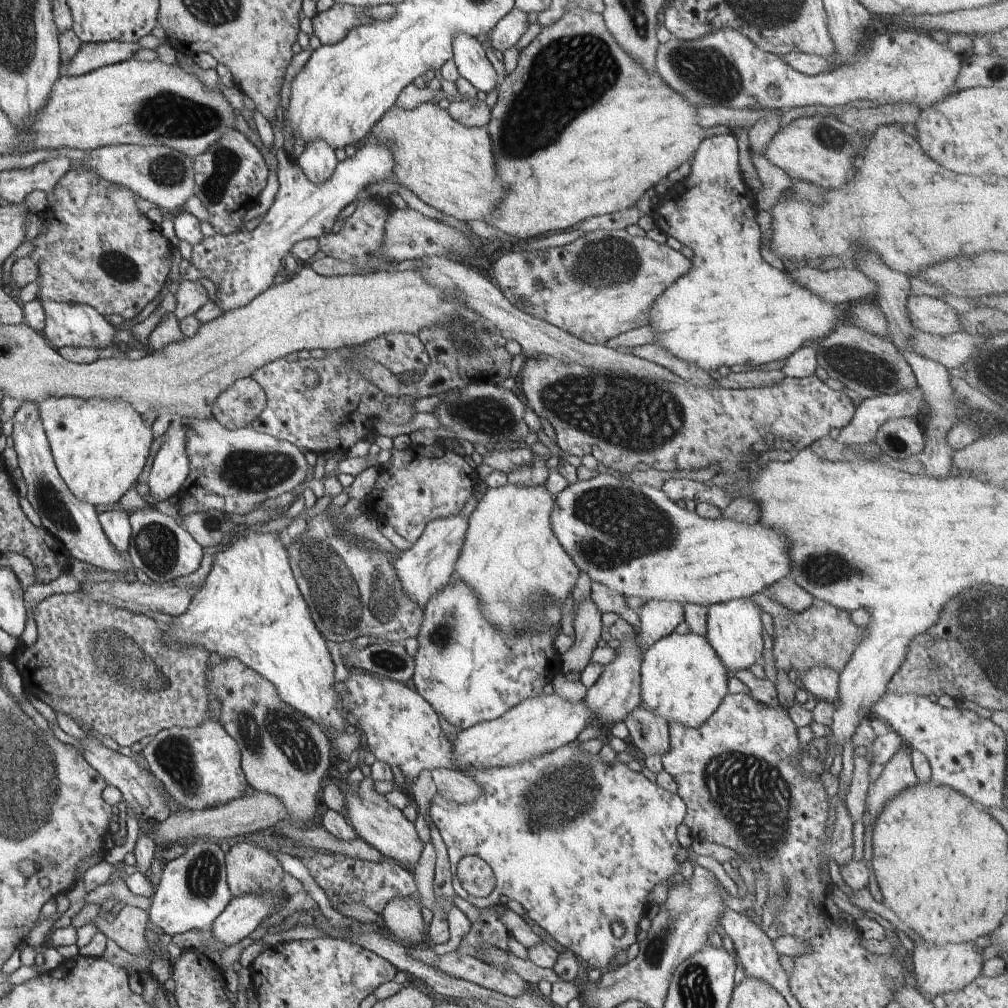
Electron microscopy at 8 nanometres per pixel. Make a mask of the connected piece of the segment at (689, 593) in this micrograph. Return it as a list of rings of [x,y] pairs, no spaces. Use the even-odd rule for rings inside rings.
[[[610,472],[609,474],[601,474],[588,481],[578,481],[573,485],[568,485],[564,490],[555,496],[554,508],[551,512],[551,527],[556,535],[559,544],[564,548],[564,551],[570,556],[574,565],[582,572],[586,572],[592,582],[602,584],[610,588],[613,592],[632,598],[644,598],[646,601],[667,601],[676,602],[680,605],[696,604],[704,607],[711,605],[726,603],[737,599],[752,597],[756,593],[762,593],[766,588],[778,582],[782,578],[790,576],[790,562],[787,554],[787,538],[783,533],[775,529],[769,529],[760,522],[753,525],[739,523],[732,519],[724,519],[722,516],[716,520],[702,518],[696,511],[688,512],[675,502],[672,502],[664,491],[652,488],[649,485],[639,485],[632,481],[628,476],[618,475]]]

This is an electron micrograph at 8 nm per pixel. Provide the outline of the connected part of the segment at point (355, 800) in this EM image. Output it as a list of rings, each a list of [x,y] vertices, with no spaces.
[[[371,776],[364,777],[357,794],[348,790],[345,782],[340,782],[338,787],[346,797],[346,819],[357,830],[358,837],[362,837],[386,858],[394,859],[410,871],[414,870],[420,860],[424,846],[417,833],[415,823],[409,821],[399,808],[392,806],[386,800],[385,795],[378,794],[374,790],[375,782]]]

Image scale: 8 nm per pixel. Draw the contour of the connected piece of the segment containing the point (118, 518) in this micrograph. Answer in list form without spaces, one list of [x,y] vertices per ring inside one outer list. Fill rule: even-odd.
[[[122,510],[104,512],[100,516],[105,538],[115,547],[118,553],[126,553],[131,548],[133,530],[129,522],[130,514]]]

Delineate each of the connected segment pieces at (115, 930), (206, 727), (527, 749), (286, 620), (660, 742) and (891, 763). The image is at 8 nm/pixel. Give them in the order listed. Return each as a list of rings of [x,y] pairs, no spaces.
[[[126,905],[120,910],[114,922],[103,919],[99,914],[93,923],[106,937],[111,938],[130,954],[149,958],[153,946],[146,938],[146,928],[149,927],[149,910]]]
[[[207,719],[199,727],[162,730],[149,737],[141,751],[149,772],[182,807],[198,810],[221,807],[244,796],[250,784],[241,768],[241,749],[218,719]]]
[[[542,694],[528,698],[520,705],[508,710],[498,719],[476,724],[456,734],[453,742],[453,760],[458,772],[465,769],[490,769],[531,762],[537,757],[570,745],[596,716],[581,700],[578,703],[566,702],[557,694]]]
[[[262,524],[248,526],[242,536],[233,535],[232,539],[226,545],[214,550],[214,563],[212,564],[210,573],[204,582],[204,585],[194,594],[191,604],[188,606],[185,614],[174,617],[175,621],[168,624],[170,628],[165,635],[165,643],[175,644],[182,643],[183,647],[190,645],[202,645],[211,653],[219,653],[226,660],[229,657],[239,659],[247,668],[254,670],[258,675],[266,678],[278,690],[280,699],[283,703],[291,705],[301,714],[308,716],[315,724],[318,724],[326,733],[327,729],[335,729],[336,731],[344,732],[345,721],[337,710],[337,693],[333,690],[335,683],[335,665],[331,659],[331,654],[326,644],[326,639],[318,631],[318,628],[313,622],[311,613],[309,612],[308,604],[305,602],[301,591],[299,590],[295,575],[293,574],[291,563],[289,560],[288,551],[286,548],[285,533],[278,534],[272,532],[261,532]]]
[[[638,706],[627,718],[626,727],[634,745],[644,756],[664,757],[670,749],[669,724],[654,711]]]
[[[906,747],[900,748],[885,764],[881,775],[871,781],[868,787],[865,803],[868,805],[873,826],[886,804],[902,791],[918,784],[918,781],[912,769],[910,750]]]

